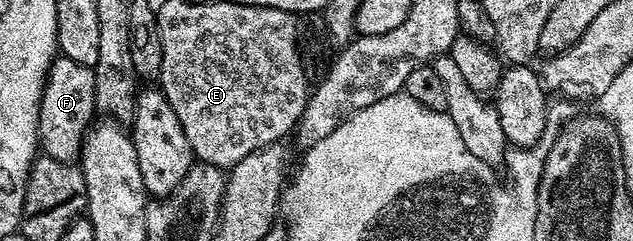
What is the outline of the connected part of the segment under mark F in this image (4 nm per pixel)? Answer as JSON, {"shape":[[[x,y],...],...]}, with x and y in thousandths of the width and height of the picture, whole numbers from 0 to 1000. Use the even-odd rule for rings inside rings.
{"shape":[[[87,237],[63,415],[60,602],[65,635],[96,672],[122,676],[130,635],[130,589],[136,577],[136,544],[150,502],[148,473],[152,477],[147,286],[133,266],[120,266],[120,249]]]}

